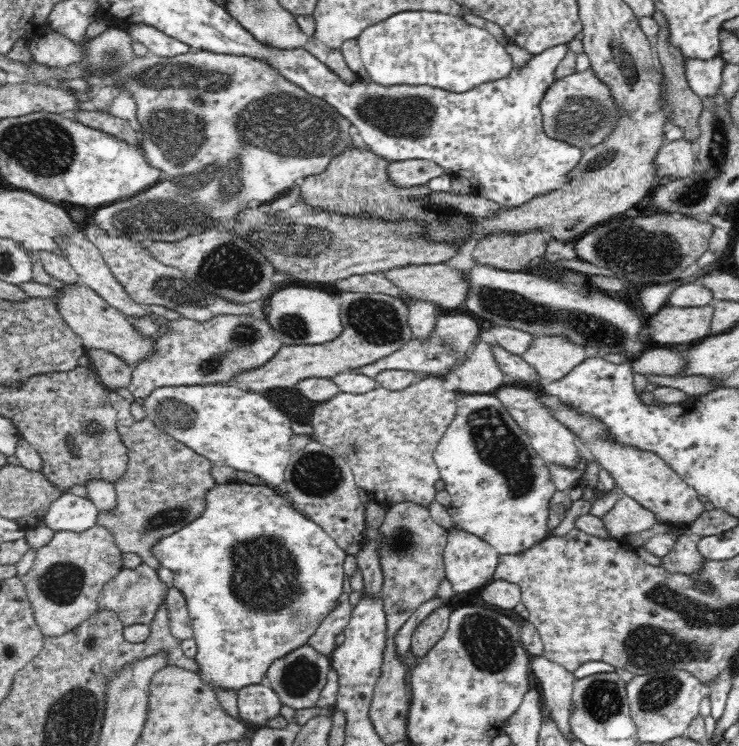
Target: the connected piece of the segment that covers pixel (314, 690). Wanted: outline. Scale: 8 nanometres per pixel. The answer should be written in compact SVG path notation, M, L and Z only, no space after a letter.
M308 644L292 650L282 658L275 660L265 676L265 683L276 691L283 705L297 708L312 708L317 706L320 691L326 684L328 671L331 669L330 656L324 656L314 651Z

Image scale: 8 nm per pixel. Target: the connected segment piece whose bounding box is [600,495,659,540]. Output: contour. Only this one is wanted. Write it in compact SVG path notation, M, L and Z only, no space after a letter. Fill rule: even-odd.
M621 495L614 508L600 519L604 519L612 537L616 537L617 540L622 540L622 536L626 533L640 532L659 522L653 512L640 506L633 498L624 495Z

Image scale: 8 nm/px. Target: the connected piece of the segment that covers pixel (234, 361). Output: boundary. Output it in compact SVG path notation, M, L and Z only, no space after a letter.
M214 316L208 322L181 317L169 321L170 330L157 339L157 352L133 370L128 391L135 398L145 398L163 387L193 386L202 382L228 382L238 372L260 368L282 348L276 329L268 320L253 316Z

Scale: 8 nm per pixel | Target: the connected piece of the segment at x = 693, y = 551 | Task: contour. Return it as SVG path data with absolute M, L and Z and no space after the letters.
M682 531L678 532L676 546L660 559L660 565L672 574L684 576L696 576L700 570L704 570L704 558L694 543Z

